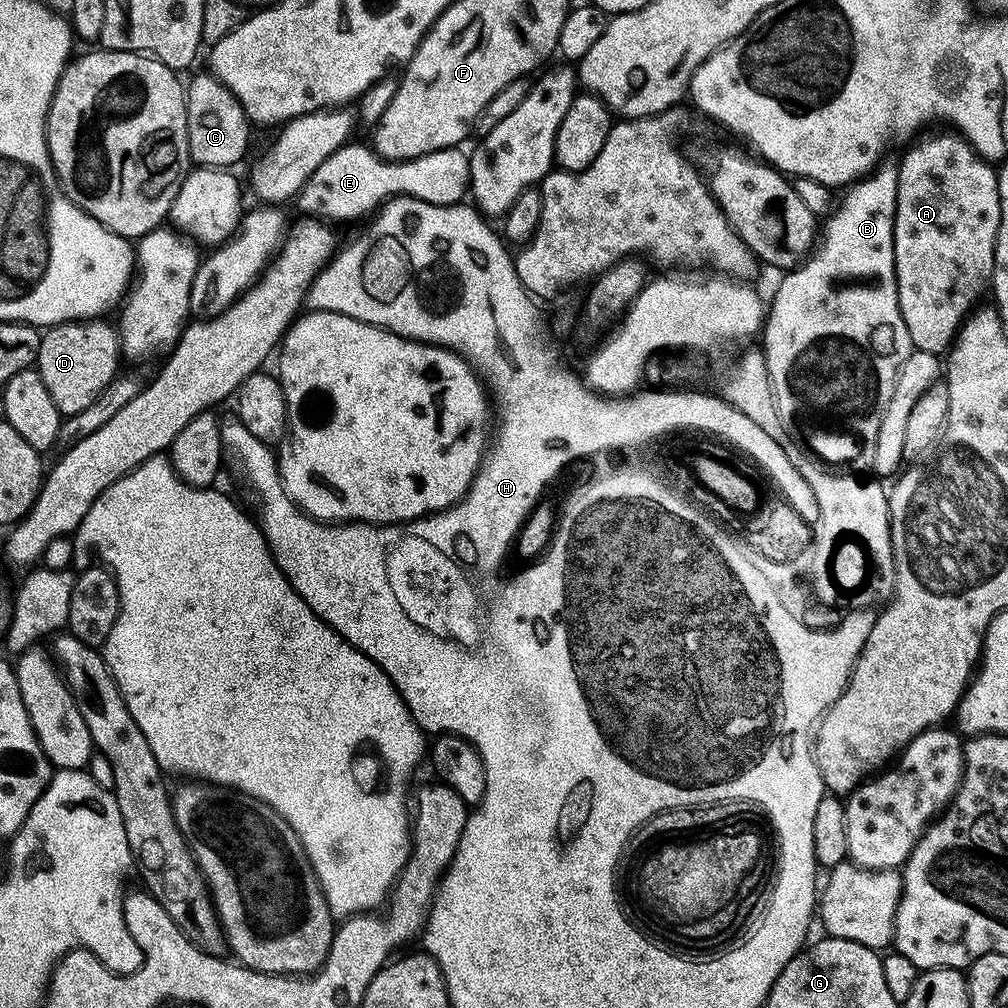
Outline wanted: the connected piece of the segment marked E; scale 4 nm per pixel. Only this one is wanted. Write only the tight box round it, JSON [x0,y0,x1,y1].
[294,143,469,222]

